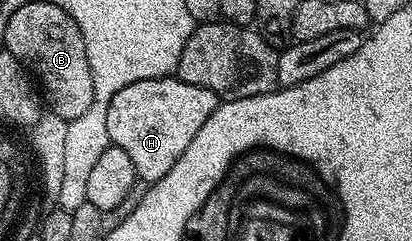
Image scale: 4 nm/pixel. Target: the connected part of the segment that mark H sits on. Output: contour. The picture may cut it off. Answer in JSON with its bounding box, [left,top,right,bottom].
[108,77,220,185]

